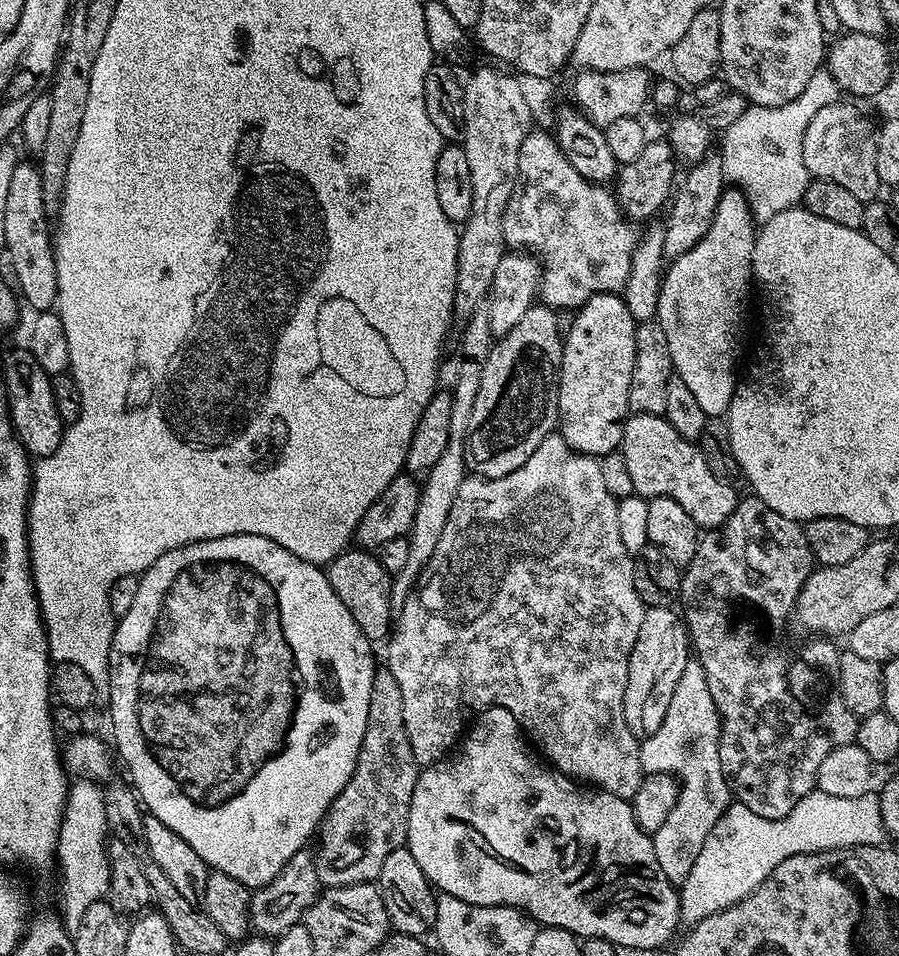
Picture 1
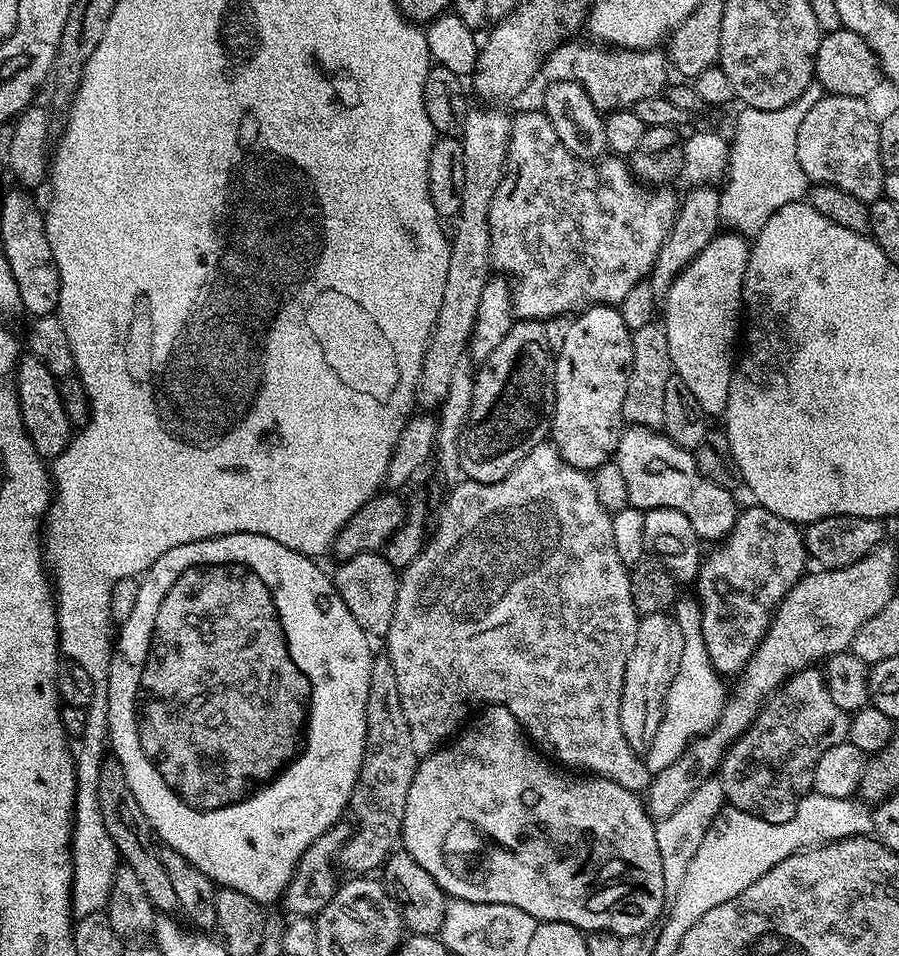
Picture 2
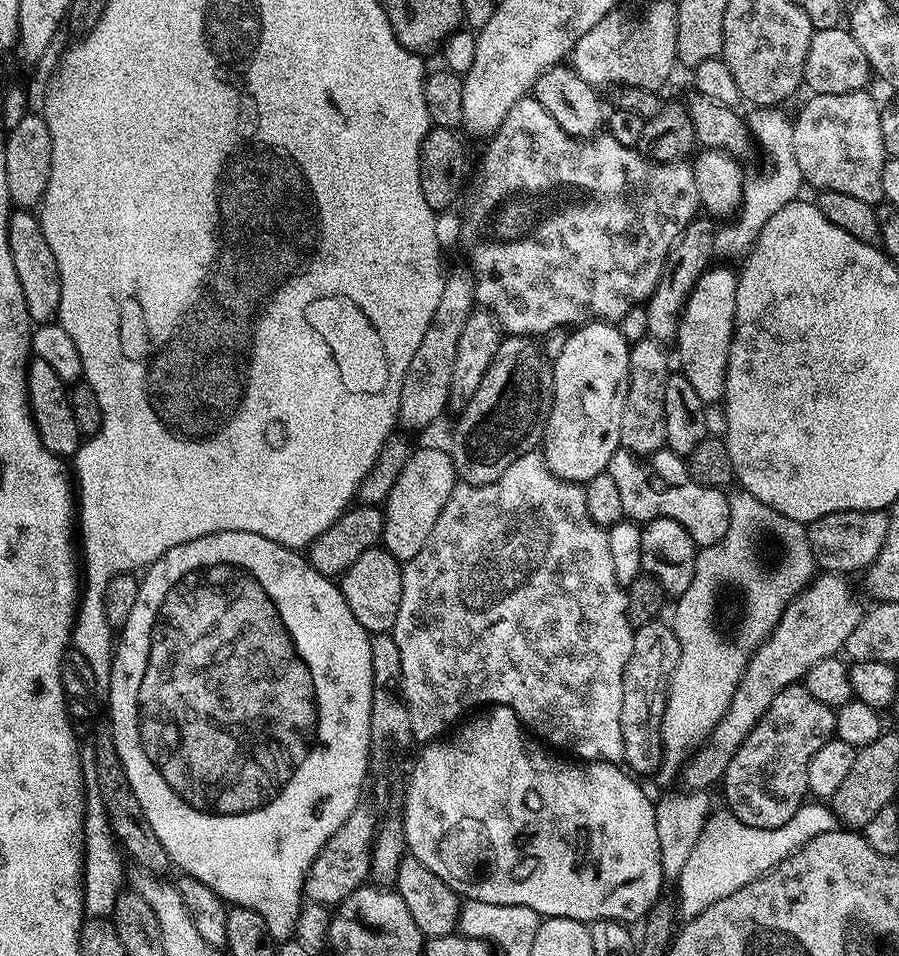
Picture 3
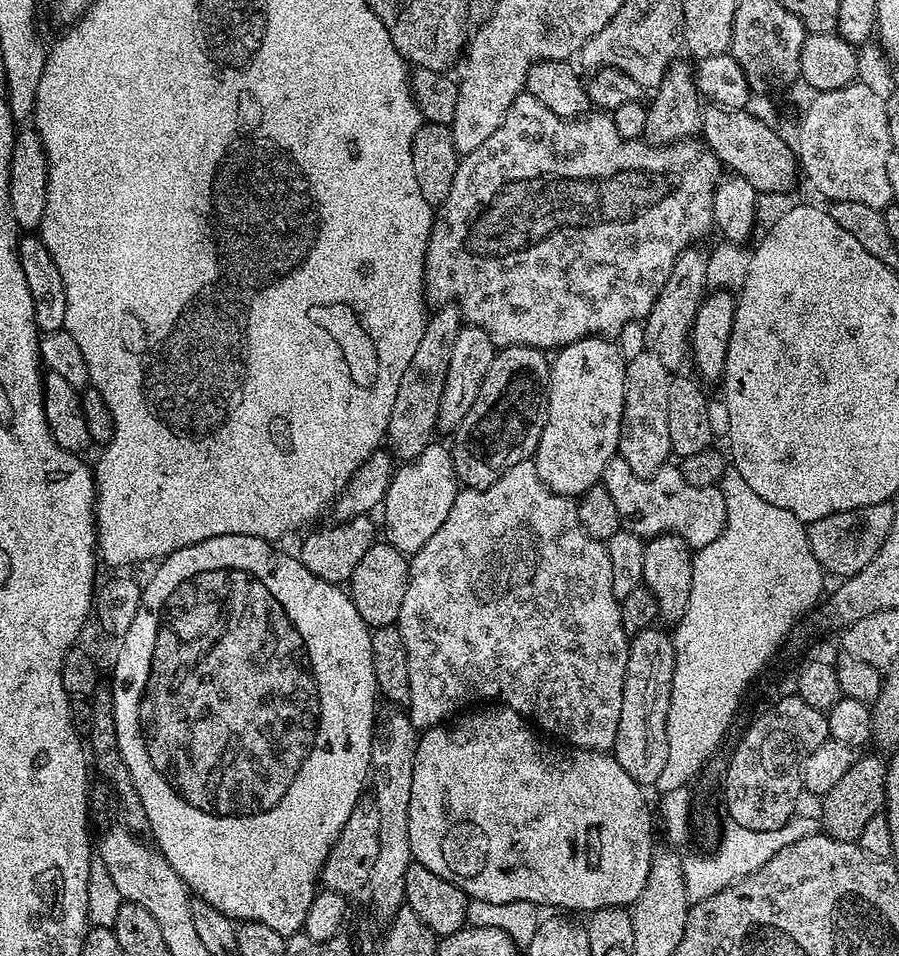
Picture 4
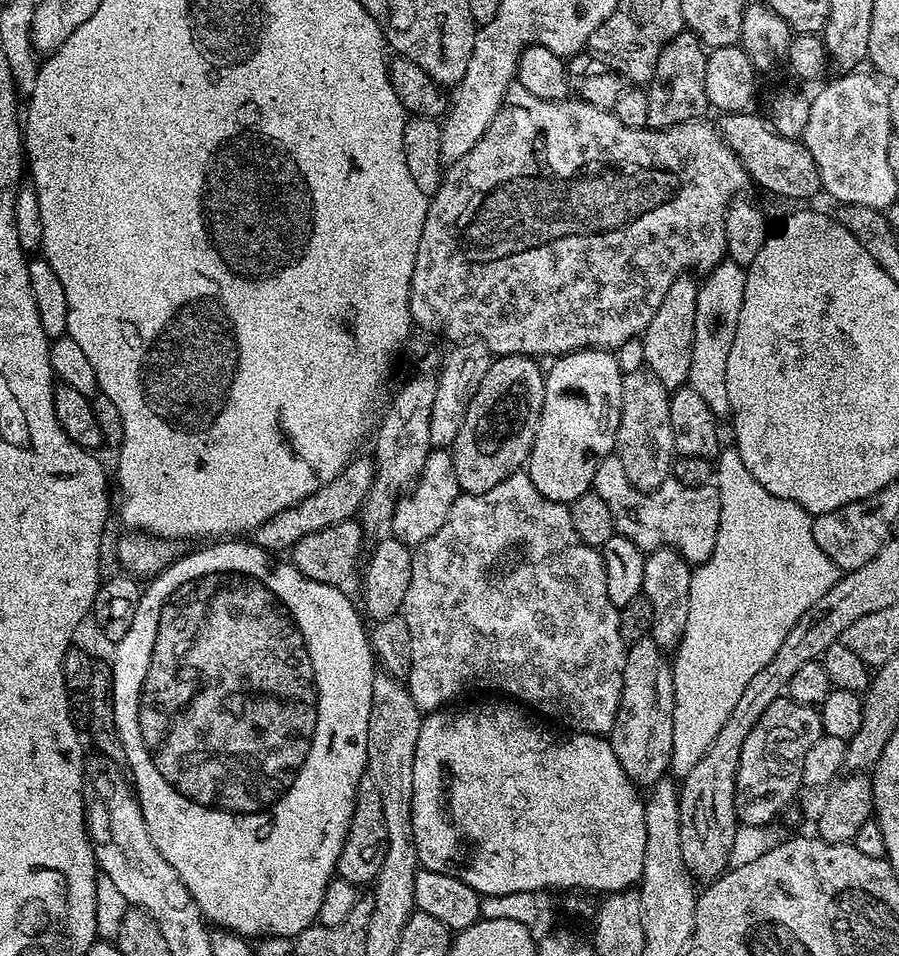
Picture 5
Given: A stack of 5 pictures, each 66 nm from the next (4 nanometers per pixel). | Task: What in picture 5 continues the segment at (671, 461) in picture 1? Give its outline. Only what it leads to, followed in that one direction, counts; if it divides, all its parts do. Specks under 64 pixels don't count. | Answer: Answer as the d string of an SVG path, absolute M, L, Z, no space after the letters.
M613 454L602 461L598 470L594 470L591 491L596 492L598 498L602 498L602 502L608 504L616 527L615 535L630 538L630 542L634 542L634 546L638 546L641 552L647 554L659 548L670 548L693 566L704 564L710 558L720 525L720 494L715 487L691 488L669 478L652 492L637 492L635 486L628 483L626 474L622 470L622 462Z

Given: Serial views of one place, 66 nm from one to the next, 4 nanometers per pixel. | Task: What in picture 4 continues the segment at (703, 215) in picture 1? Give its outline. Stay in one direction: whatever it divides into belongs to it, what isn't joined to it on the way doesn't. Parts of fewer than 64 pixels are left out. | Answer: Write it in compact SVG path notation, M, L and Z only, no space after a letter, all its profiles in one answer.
M693 246L682 250L682 254L678 254L678 258L674 262L674 270L670 270L670 278L666 278L666 286L662 286L654 306L643 321L648 348L670 370L679 369L676 367L689 355L692 323L708 288L706 282L708 252L702 249L703 247Z

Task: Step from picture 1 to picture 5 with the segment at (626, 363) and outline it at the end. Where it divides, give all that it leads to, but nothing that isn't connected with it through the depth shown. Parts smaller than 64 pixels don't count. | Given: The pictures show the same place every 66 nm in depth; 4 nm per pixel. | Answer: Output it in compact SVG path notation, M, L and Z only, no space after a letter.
M583 348L551 361L544 378L544 397L534 446L526 471L534 490L559 504L573 504L594 482L594 470L616 450L624 373L611 351Z

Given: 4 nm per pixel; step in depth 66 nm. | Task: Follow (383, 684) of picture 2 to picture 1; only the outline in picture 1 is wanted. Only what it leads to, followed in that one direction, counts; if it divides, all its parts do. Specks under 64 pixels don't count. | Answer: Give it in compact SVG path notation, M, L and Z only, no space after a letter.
M387 666L377 667L370 686L370 710L366 734L358 750L358 762L350 782L334 798L315 837L316 873L324 888L379 881L382 862L392 851L405 847L408 838L410 802L421 769L410 750L402 718L402 689Z

